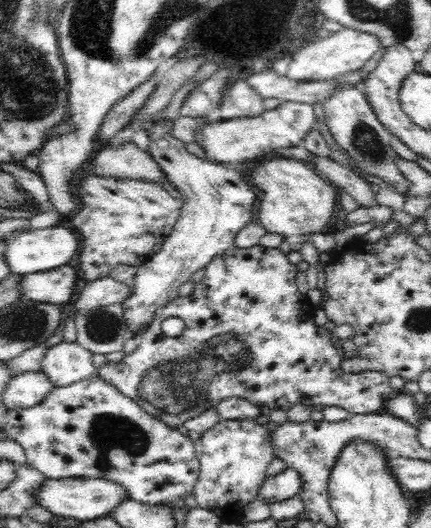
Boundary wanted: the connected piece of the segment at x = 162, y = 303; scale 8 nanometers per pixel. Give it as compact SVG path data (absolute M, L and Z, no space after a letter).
M155 121L147 129L146 133L151 140L151 157L160 165L164 171L171 188L180 192L185 198L182 208L180 208L179 220L175 223L170 236L166 237L163 242L161 251L152 254L152 256L135 272L130 294L122 300L120 307L123 311L123 323L126 324L130 336L140 338L140 334L144 334L150 324L154 322L156 312L164 308L171 300L178 298L178 288L184 282L191 280L192 274L205 268L206 264L222 254L227 248L234 247L234 238L241 228L244 228L252 218L252 202L256 202L257 191L250 187L240 172L227 170L225 166L221 166L216 162L199 158L189 154L188 142L182 142L168 133L170 128L169 122Z

